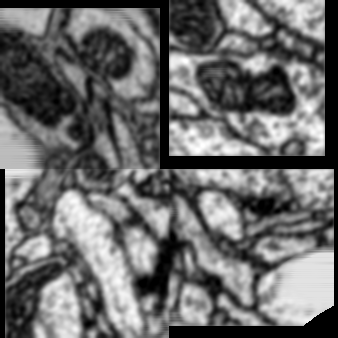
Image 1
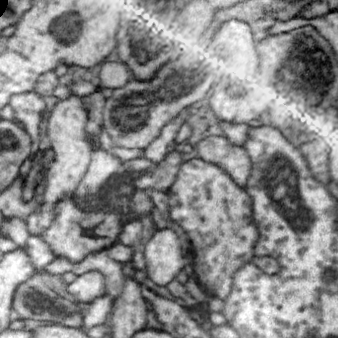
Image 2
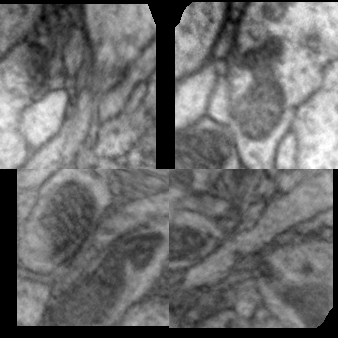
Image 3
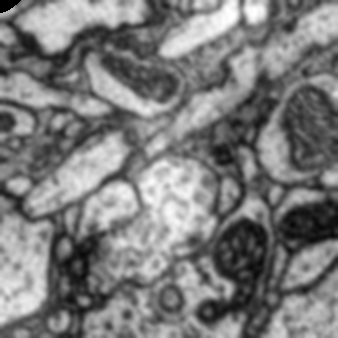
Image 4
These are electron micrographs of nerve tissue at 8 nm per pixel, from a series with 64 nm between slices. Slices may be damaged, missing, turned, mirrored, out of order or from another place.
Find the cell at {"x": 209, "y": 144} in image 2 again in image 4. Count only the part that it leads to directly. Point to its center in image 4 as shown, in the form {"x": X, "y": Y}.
{"x": 230, "y": 191}

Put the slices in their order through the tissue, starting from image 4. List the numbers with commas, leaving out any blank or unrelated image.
4, 3, 1, 2

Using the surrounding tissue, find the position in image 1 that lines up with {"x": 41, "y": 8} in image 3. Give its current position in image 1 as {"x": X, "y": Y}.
{"x": 323, "y": 216}

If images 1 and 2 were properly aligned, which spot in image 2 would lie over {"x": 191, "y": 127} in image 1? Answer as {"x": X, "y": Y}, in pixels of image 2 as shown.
{"x": 224, "y": 180}

